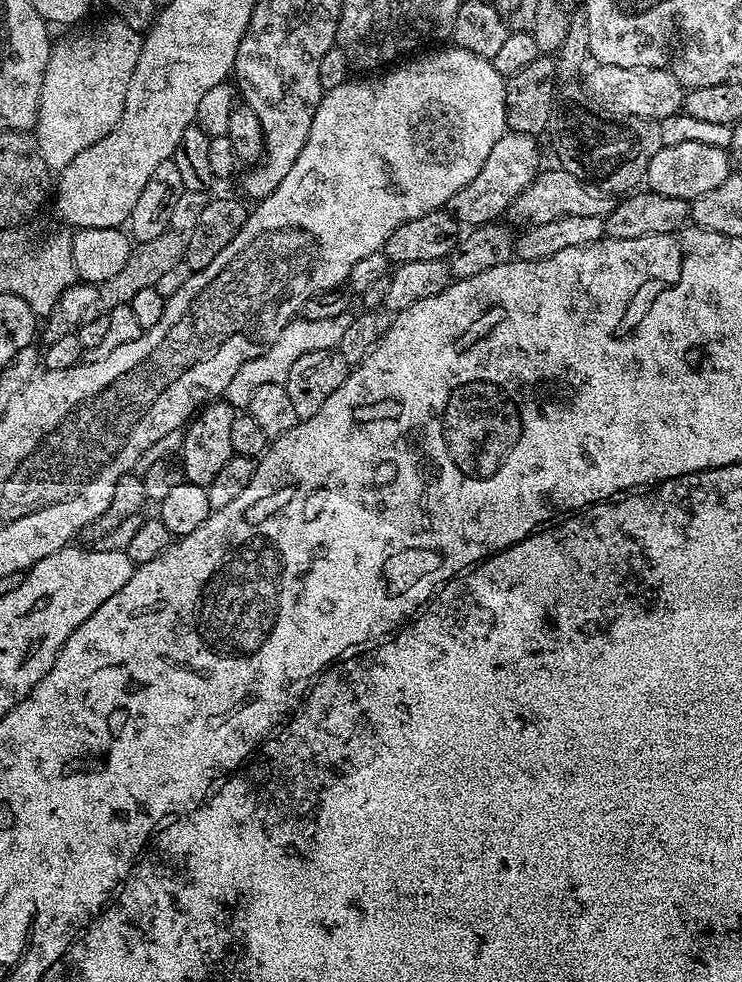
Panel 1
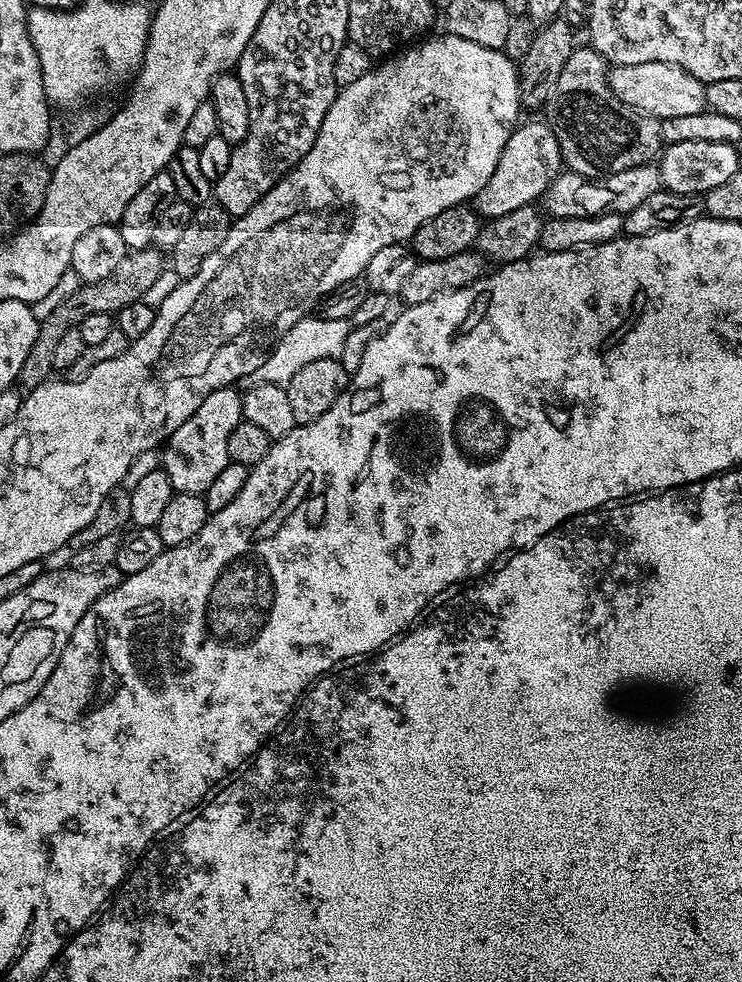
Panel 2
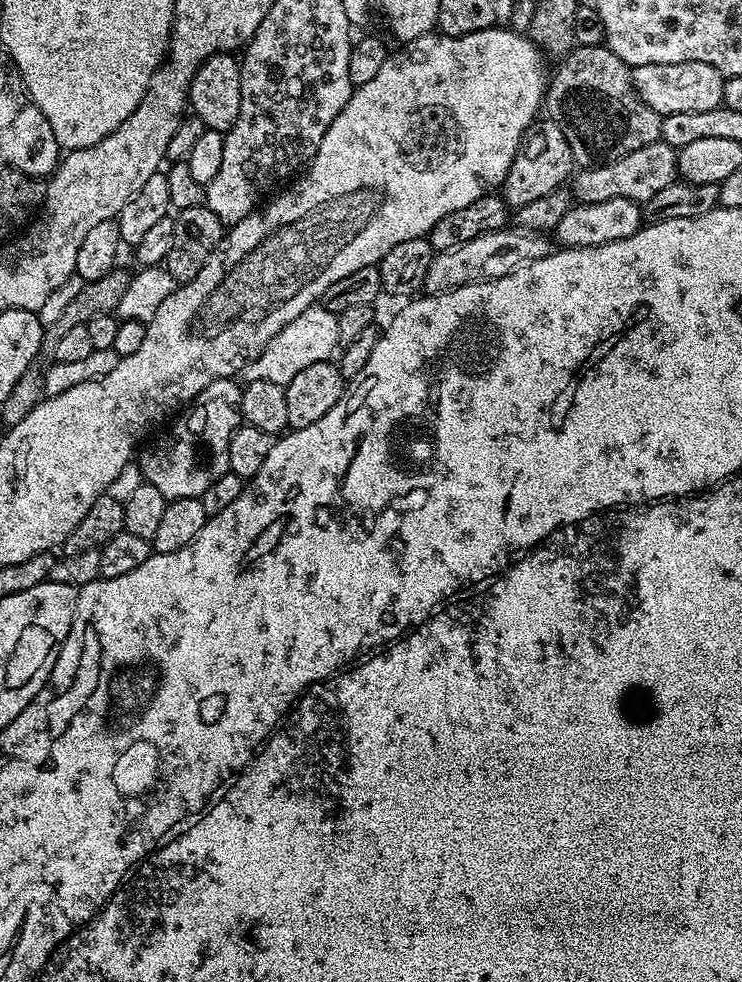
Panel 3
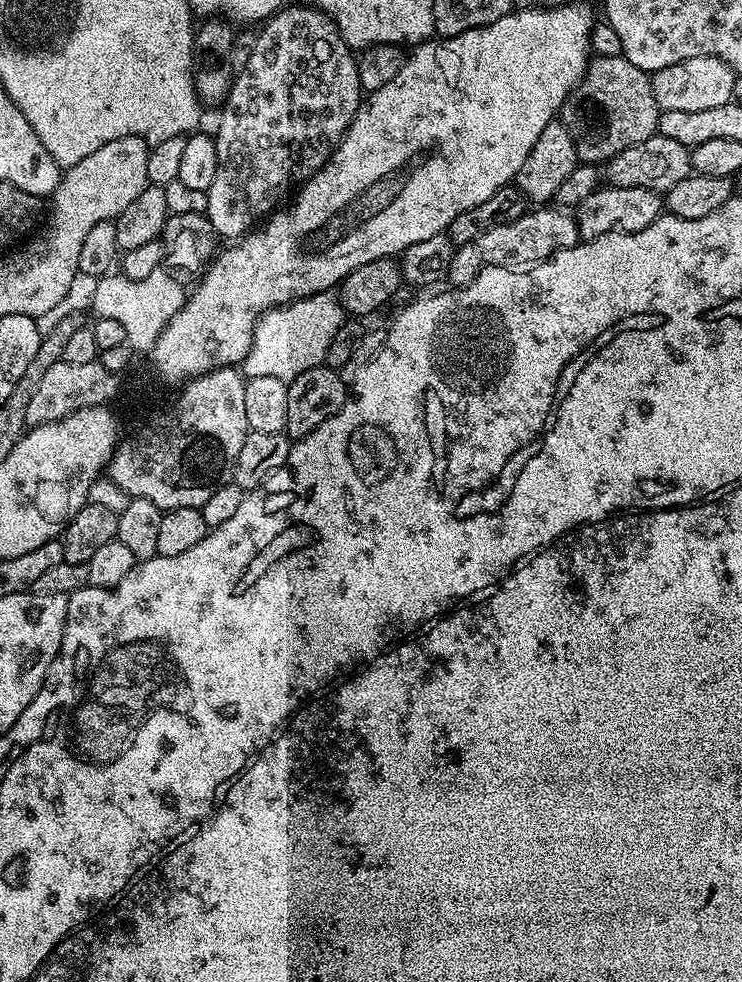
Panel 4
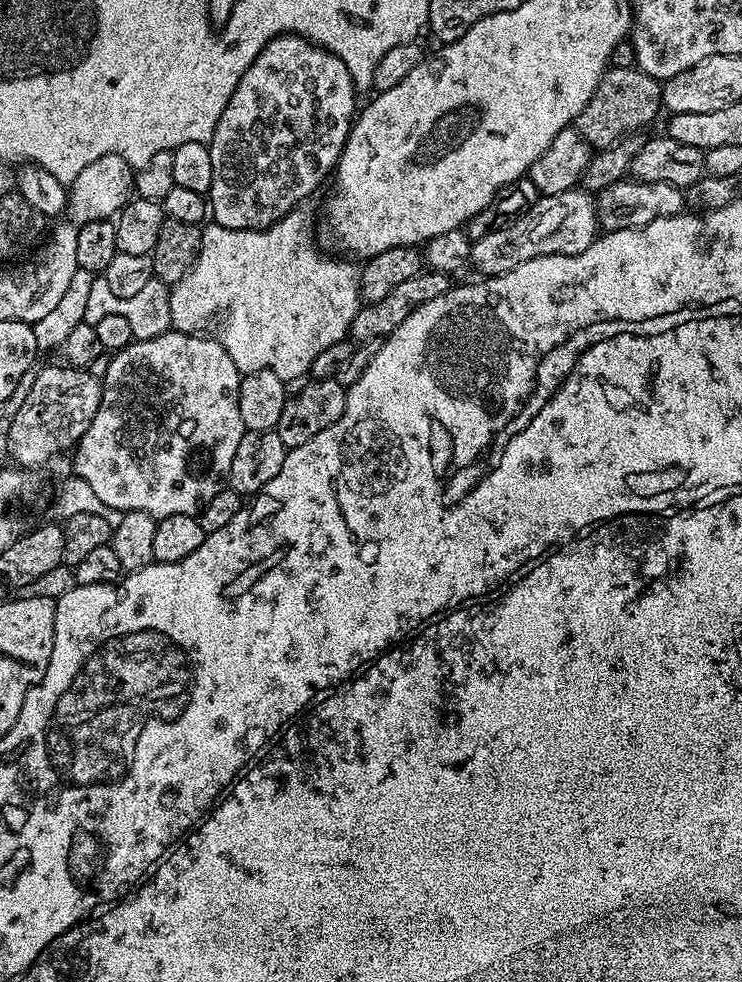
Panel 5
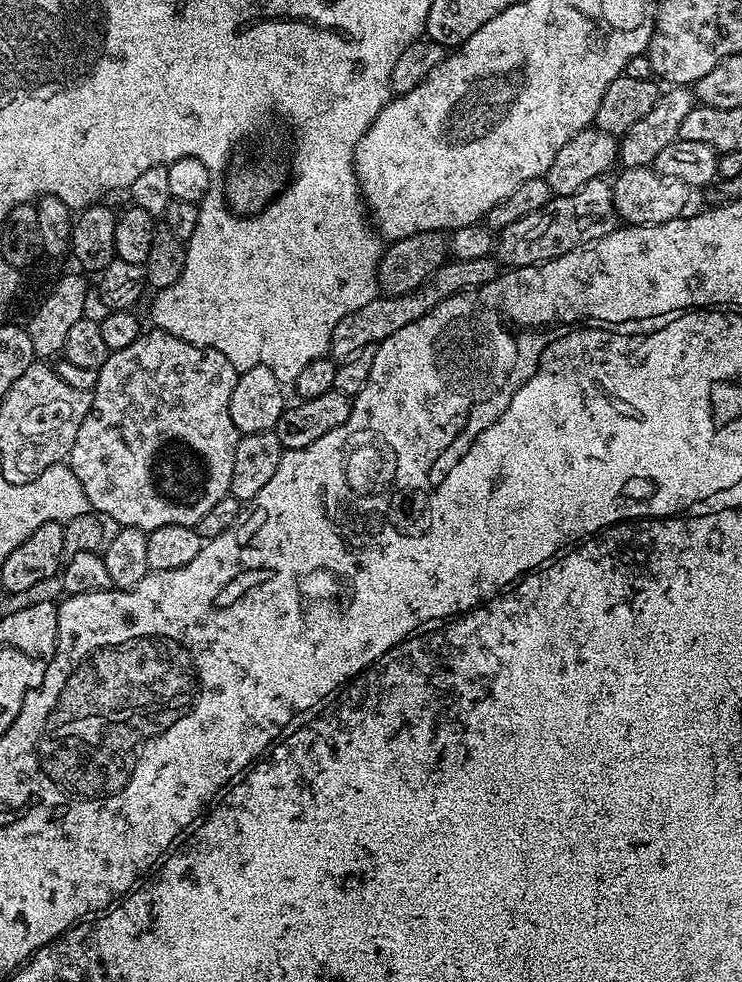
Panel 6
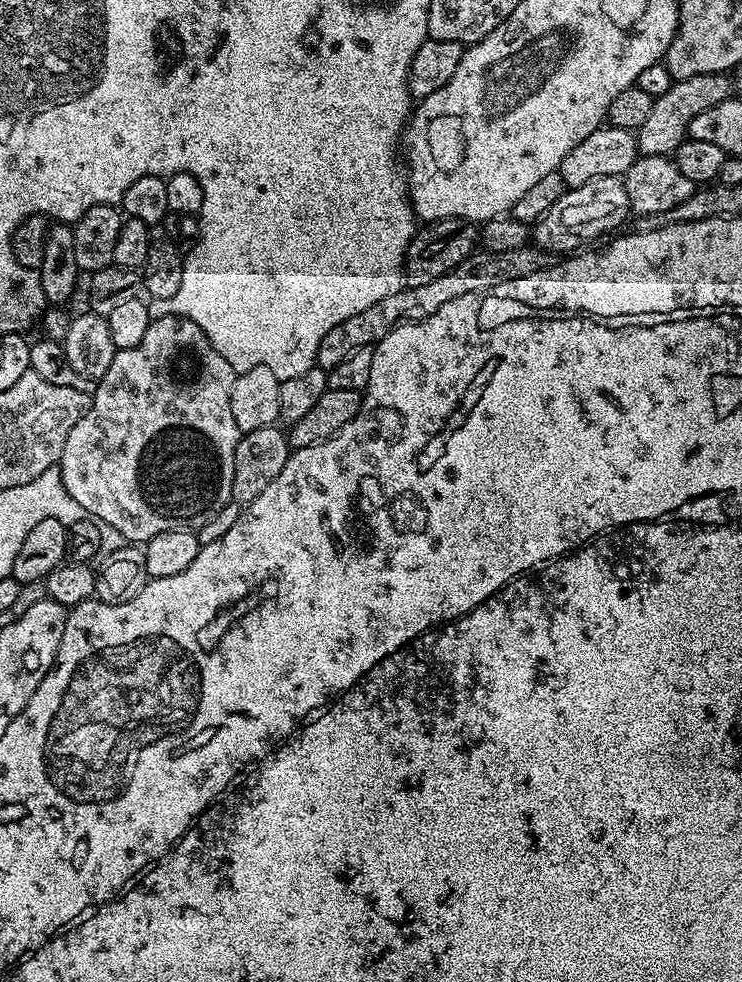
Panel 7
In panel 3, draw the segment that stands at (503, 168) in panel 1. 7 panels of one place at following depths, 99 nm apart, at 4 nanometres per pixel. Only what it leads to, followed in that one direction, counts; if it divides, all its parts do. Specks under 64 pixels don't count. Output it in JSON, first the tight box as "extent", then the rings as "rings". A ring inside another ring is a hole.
{"extent":[502,118,574,210],"rings":[[[547,118],[537,119],[520,140],[520,148],[516,151],[514,162],[506,174],[502,185],[504,201],[509,209],[515,210],[526,206],[526,202],[535,202],[543,198],[555,188],[565,183],[564,179],[571,177],[574,172],[574,161],[570,154],[570,142],[566,142],[566,134],[558,130],[558,126]]]}

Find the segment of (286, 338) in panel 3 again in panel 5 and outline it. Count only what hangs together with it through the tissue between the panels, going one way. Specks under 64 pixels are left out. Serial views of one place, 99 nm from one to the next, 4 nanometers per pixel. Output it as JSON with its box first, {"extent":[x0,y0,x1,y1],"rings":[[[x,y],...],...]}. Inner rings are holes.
{"extent":[169,210,362,378],"rings":[[[293,210],[283,216],[278,223],[258,230],[230,230],[226,226],[218,226],[215,222],[209,223],[200,233],[200,252],[196,256],[196,263],[178,283],[171,285],[169,294],[171,327],[178,332],[200,334],[208,330],[204,328],[210,327],[212,319],[216,316],[217,322],[220,323],[220,333],[218,333],[220,345],[232,353],[236,368],[241,370],[272,368],[274,374],[285,378],[300,376],[303,372],[305,375],[306,370],[311,369],[312,359],[318,355],[318,350],[326,350],[328,344],[333,344],[337,338],[343,337],[346,329],[352,325],[354,314],[362,306],[360,281],[357,269],[355,267],[352,269],[353,261],[348,258],[337,258],[335,255],[332,255],[333,257],[320,256],[315,242],[312,241],[312,232],[314,236],[314,228],[308,225],[307,218],[300,213],[300,210]]]}

